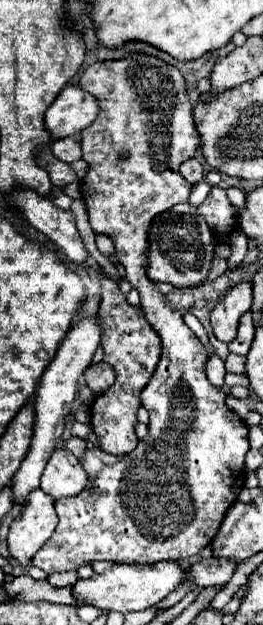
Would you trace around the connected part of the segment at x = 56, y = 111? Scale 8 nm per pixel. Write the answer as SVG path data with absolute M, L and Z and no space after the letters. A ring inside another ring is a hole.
M66 86L46 110L44 128L50 132L52 140L60 140L82 132L96 116L96 100L92 100L88 92L80 92L78 86Z

